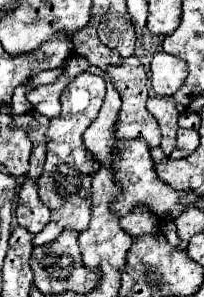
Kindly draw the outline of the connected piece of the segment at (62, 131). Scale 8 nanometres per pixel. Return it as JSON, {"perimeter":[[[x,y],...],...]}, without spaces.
{"perimeter":[[[81,73],[75,77],[61,95],[61,117],[51,119],[47,129],[47,159],[41,177],[37,179],[39,185],[39,199],[51,209],[51,221],[47,227],[33,237],[33,247],[51,243],[59,237],[63,229],[85,231],[91,219],[91,173],[95,171],[95,157],[83,143],[83,131],[91,125],[97,117],[101,103],[105,99],[105,81],[91,75]]]}

